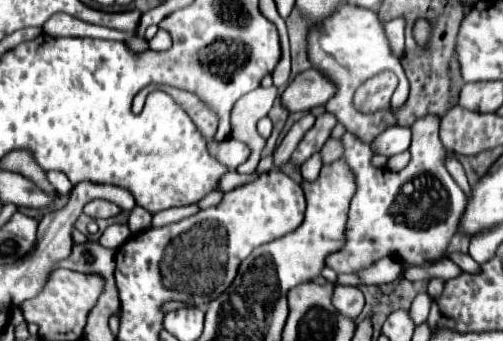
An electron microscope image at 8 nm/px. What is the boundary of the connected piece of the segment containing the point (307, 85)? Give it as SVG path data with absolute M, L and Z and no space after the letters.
M318 69L300 73L282 93L282 105L288 111L310 111L326 105L336 93L336 85Z

